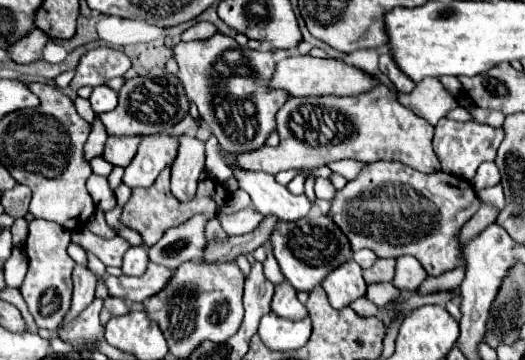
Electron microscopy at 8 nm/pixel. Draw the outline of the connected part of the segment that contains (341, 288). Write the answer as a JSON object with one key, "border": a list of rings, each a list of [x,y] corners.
{"border":[[[348,261],[340,265],[340,269],[334,269],[324,281],[324,291],[328,293],[330,305],[334,309],[348,307],[352,301],[364,297],[366,283],[362,279],[362,267],[356,261]]]}

